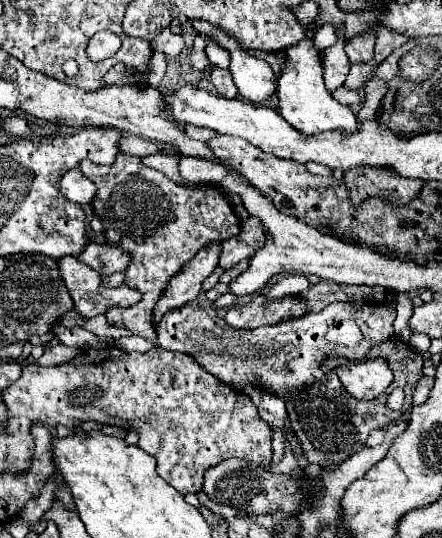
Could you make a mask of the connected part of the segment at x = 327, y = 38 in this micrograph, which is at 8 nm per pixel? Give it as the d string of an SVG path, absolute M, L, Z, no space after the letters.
M325 24L323 28L320 28L316 32L314 41L315 44L322 49L333 46L337 41L333 26L331 26L331 24Z

